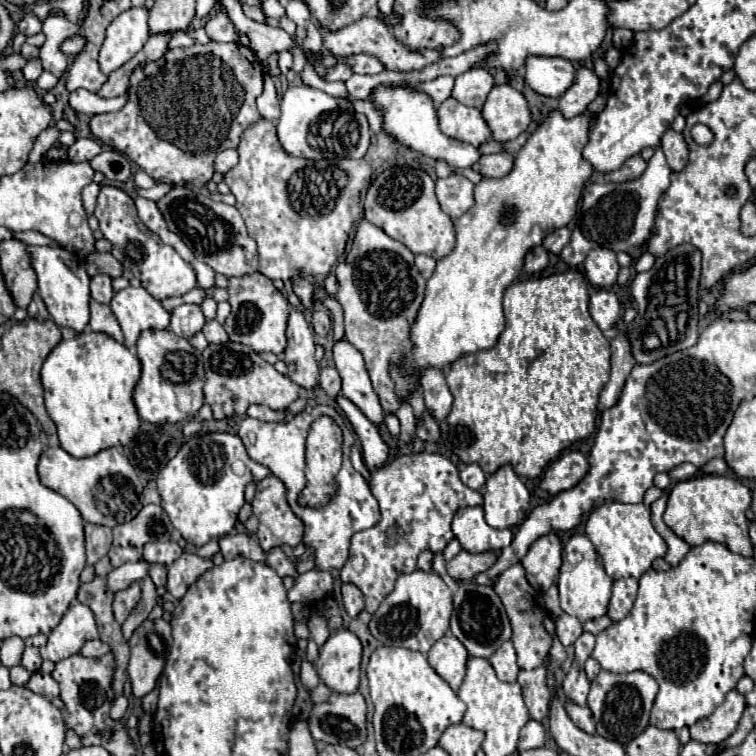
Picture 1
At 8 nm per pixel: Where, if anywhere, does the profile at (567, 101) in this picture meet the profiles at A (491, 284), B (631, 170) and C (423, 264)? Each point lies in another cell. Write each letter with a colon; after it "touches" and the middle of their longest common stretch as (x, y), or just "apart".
A: touches (569, 117)
B: apart
C: apart

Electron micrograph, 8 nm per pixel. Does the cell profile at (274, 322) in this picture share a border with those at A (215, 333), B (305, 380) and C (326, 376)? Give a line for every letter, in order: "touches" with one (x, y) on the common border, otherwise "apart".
A: touches (226, 332)
B: touches (285, 330)
C: apart

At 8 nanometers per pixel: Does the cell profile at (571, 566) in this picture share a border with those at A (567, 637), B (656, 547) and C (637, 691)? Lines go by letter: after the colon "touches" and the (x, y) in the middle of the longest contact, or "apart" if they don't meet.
A: touches (573, 617)
B: touches (599, 557)
C: apart

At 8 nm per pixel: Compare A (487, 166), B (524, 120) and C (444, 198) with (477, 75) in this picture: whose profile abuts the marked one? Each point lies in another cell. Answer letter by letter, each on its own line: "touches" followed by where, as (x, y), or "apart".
A: apart
B: touches (487, 95)
C: apart

